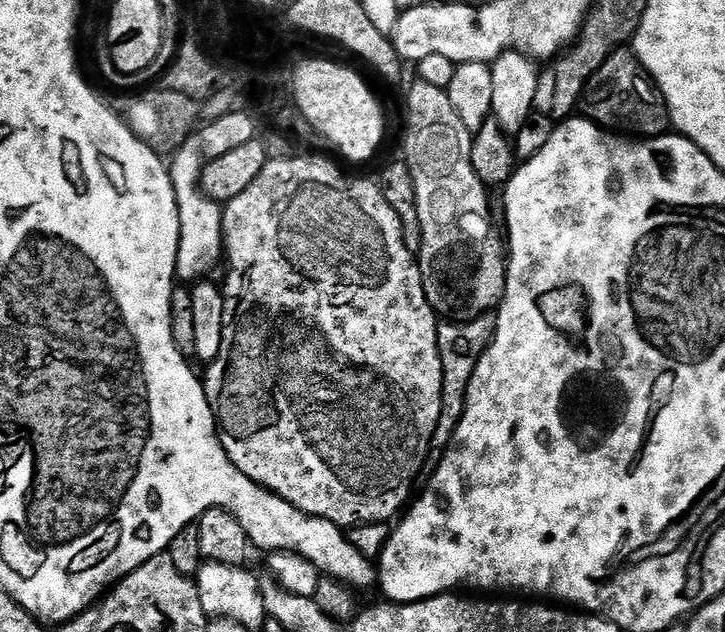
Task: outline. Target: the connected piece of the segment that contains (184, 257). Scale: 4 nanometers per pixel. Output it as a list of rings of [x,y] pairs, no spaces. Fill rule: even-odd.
[[[189,142],[177,150],[170,160],[172,181],[180,206],[180,244],[176,263],[177,279],[186,284],[194,284],[205,279],[223,261],[224,247],[224,210],[219,203],[205,196],[201,188],[201,168],[206,157],[195,143]]]

